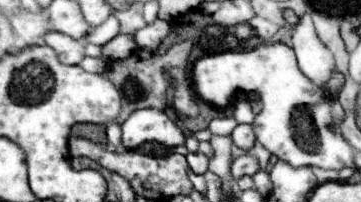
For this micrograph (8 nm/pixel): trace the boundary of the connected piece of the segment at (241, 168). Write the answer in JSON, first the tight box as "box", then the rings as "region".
{"box":[231,153,261,179],"region":[[[245,153],[245,155],[241,155],[241,157],[237,157],[237,159],[233,161],[231,173],[233,173],[235,179],[239,179],[239,177],[243,177],[243,175],[255,175],[259,169],[261,169],[261,167],[259,167],[257,157],[253,157],[251,153]]]}

